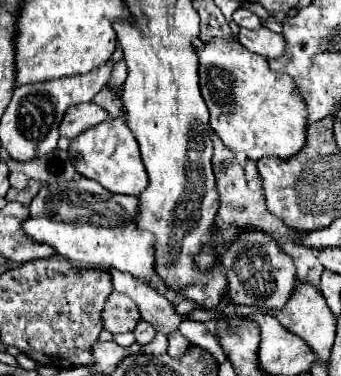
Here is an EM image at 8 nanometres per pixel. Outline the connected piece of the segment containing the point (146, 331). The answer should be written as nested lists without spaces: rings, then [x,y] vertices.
[[[140,320],[140,322],[136,324],[136,328],[134,328],[134,336],[136,336],[136,342],[138,342],[138,344],[148,344],[148,342],[152,342],[154,334],[156,334],[156,330],[152,328],[152,324],[148,324],[148,322],[144,322],[144,320]]]

